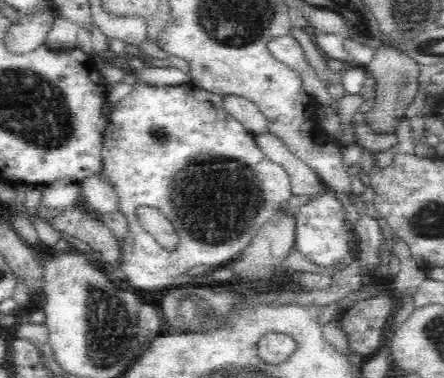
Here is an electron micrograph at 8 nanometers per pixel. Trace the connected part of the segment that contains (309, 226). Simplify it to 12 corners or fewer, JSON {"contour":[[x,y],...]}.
{"contour":[[332,191],[296,213],[296,249],[342,269],[352,227]]}

